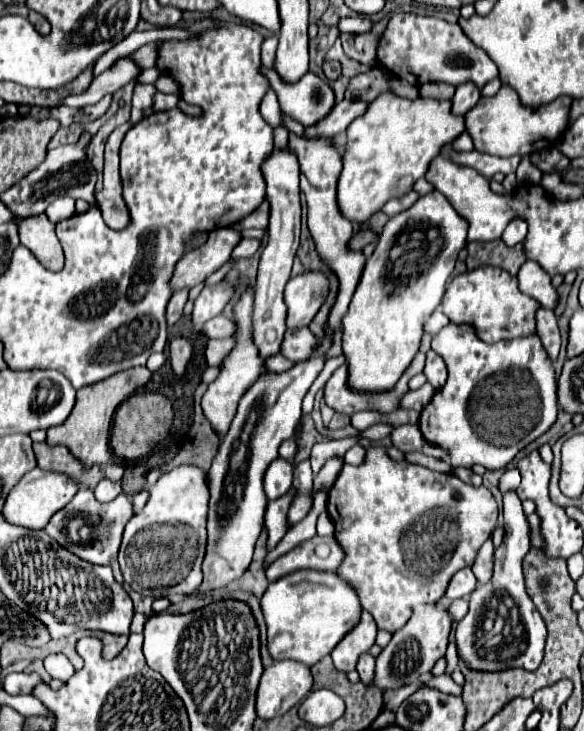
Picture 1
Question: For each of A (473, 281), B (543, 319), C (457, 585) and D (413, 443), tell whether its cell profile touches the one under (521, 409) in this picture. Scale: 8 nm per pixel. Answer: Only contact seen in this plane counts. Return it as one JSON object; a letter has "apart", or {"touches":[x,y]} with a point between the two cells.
{"A":{"touches":[486,341]},"B":{"touches":[543,348]},"C":"apart","D":{"touches":[424,437]}}

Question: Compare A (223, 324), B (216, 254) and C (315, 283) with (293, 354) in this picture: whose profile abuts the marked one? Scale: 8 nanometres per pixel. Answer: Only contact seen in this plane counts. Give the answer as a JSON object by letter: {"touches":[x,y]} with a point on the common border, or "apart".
{"A":"apart","B":"apart","C":{"touches":[297,328]}}

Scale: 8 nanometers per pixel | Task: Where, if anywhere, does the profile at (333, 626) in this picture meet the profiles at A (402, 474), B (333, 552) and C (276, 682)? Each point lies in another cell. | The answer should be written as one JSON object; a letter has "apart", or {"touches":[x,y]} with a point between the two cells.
{"A":{"touches":[351,585]},"B":{"touches":[302,569]},"C":{"touches":[294,660]}}

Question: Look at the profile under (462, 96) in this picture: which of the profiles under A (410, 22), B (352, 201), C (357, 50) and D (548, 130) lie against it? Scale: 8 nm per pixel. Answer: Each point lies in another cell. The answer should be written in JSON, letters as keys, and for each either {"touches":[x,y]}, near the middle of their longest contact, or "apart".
{"A":{"touches":[469,81]},"B":{"touches":[452,111]},"C":"apart","D":{"touches":[473,106]}}

